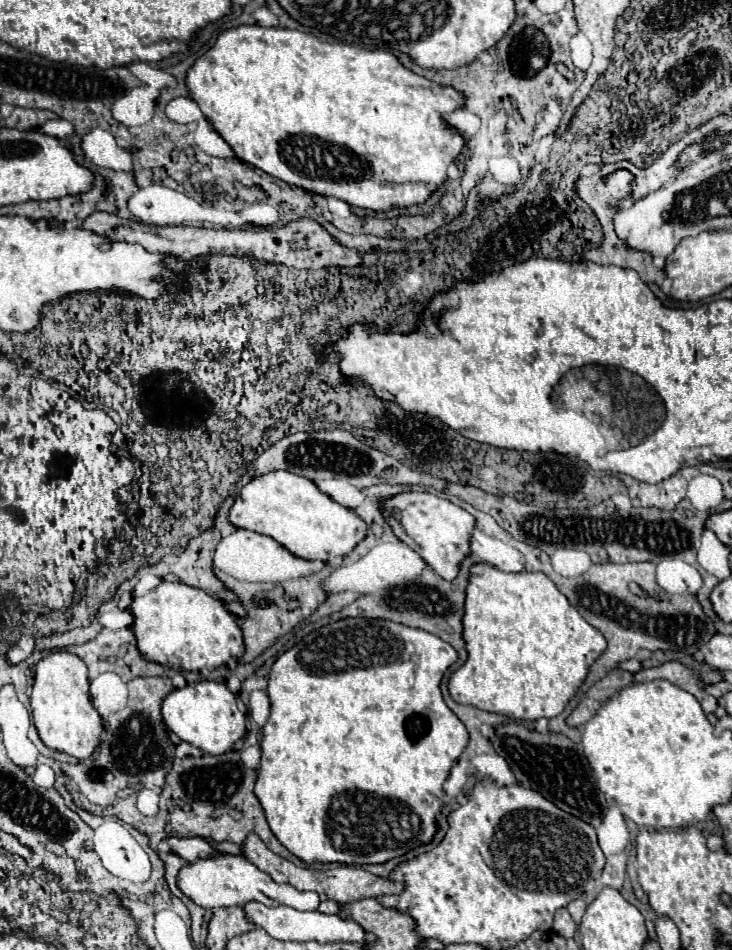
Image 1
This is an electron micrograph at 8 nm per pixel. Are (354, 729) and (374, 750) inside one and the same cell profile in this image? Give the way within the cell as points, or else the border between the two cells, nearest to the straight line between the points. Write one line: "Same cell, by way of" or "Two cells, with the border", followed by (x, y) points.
Same cell, by way of (367, 737)

